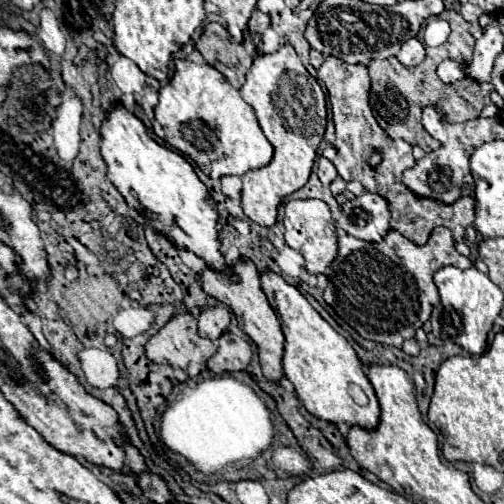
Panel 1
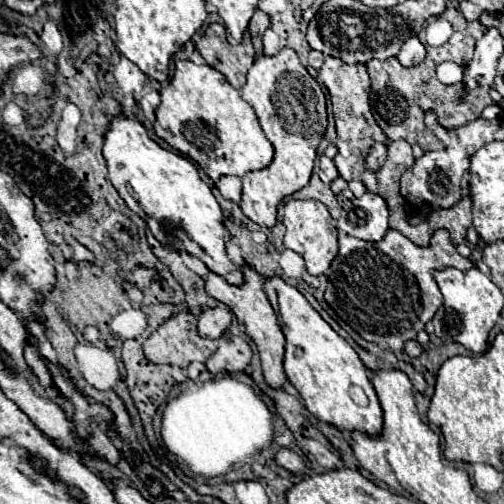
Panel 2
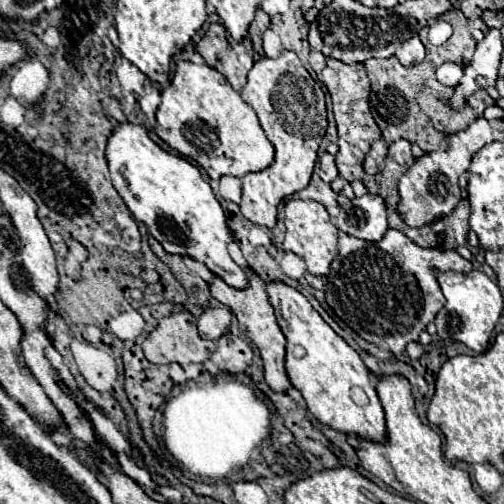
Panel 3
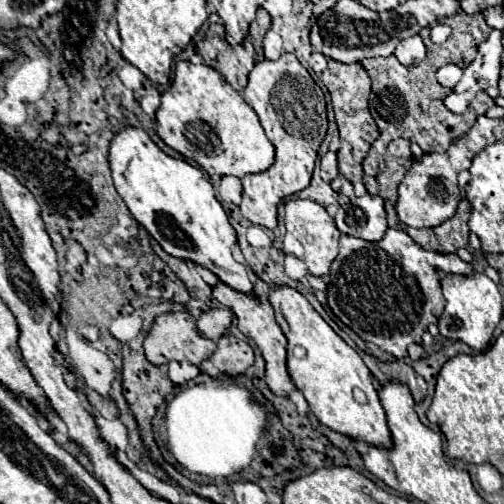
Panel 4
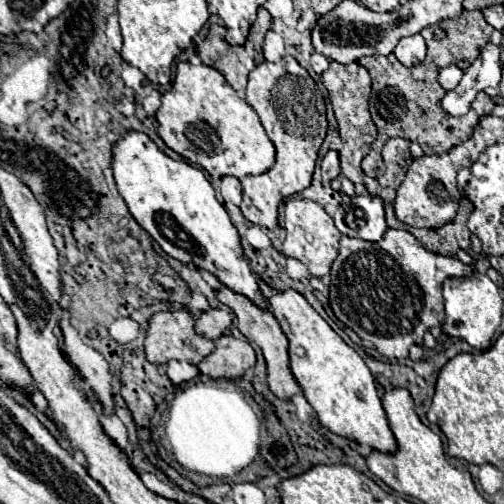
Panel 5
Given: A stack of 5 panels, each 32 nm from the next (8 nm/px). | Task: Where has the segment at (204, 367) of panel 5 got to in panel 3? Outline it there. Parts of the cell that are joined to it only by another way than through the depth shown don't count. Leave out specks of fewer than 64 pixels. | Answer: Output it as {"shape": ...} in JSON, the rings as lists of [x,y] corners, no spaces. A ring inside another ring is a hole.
{"shape":[[[226,332],[218,340],[216,352],[204,362],[204,368],[216,376],[218,372],[240,374],[252,364],[252,348],[242,338]]]}

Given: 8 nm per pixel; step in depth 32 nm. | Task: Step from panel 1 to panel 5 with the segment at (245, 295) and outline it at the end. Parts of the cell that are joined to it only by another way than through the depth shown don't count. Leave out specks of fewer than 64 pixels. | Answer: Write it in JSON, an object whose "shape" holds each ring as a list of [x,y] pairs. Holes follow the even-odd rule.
{"shape":[[[224,288],[224,290],[216,292],[216,296],[218,296],[218,300],[220,300],[222,304],[226,304],[228,308],[232,308],[234,314],[238,316],[238,330],[240,330],[248,340],[256,342],[256,344],[262,348],[262,354],[264,354],[266,364],[268,364],[268,386],[270,386],[272,394],[278,396],[280,400],[290,400],[290,398],[296,396],[296,394],[302,396],[304,392],[302,392],[302,388],[298,386],[298,382],[296,382],[296,378],[294,378],[294,374],[292,374],[292,370],[290,370],[288,338],[284,336],[278,320],[272,316],[272,312],[270,312],[270,310],[260,310],[260,308],[256,308],[246,296],[236,294],[236,292],[232,292],[230,288]]]}

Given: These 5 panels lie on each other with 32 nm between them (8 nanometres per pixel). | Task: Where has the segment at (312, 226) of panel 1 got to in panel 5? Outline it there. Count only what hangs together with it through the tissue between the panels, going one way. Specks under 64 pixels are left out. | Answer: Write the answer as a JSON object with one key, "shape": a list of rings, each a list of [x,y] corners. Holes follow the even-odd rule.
{"shape":[[[288,200],[284,218],[286,218],[286,222],[284,222],[286,238],[284,238],[284,244],[282,244],[282,254],[304,262],[308,266],[310,274],[316,276],[316,278],[330,274],[330,266],[338,256],[338,240],[342,236],[336,230],[334,220],[324,212],[322,206],[318,206],[312,200]]]}

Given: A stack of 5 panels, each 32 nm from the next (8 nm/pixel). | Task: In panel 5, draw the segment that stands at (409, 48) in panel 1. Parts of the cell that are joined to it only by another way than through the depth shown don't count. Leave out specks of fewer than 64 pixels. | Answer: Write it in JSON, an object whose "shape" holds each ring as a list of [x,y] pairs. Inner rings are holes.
{"shape":[[[420,34],[402,38],[402,40],[396,44],[394,56],[396,56],[404,66],[414,66],[414,64],[422,62],[424,56],[426,56],[426,42],[424,42],[424,38],[422,38]]]}

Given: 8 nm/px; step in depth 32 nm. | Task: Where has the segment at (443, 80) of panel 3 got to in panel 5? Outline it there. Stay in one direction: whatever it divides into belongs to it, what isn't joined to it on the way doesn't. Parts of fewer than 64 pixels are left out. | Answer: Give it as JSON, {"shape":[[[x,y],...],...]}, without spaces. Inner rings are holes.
{"shape":[[[446,66],[440,70],[440,76],[438,76],[438,82],[444,90],[452,90],[456,88],[456,84],[462,80],[462,70],[456,68],[456,66]]]}

